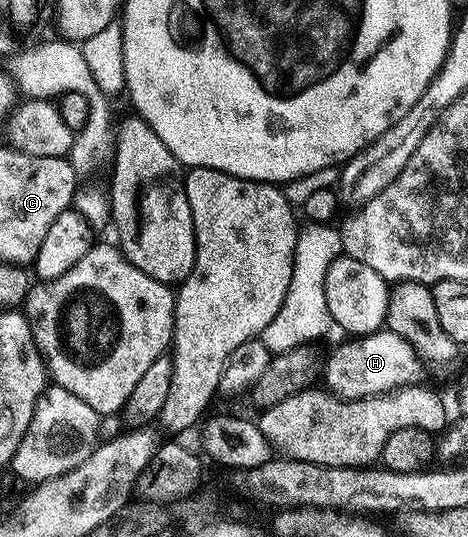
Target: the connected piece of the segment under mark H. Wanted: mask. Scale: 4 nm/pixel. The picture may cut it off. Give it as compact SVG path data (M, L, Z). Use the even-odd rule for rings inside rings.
M382 330L373 332L370 336L358 336L346 339L346 341L346 344L339 345L330 354L329 361L325 364L324 387L334 396L339 396L342 400L362 400L368 396L378 396L384 392L394 392L397 388L407 388L422 379L420 377L420 370L423 367L422 361L409 343L403 338L399 338L399 334Z

